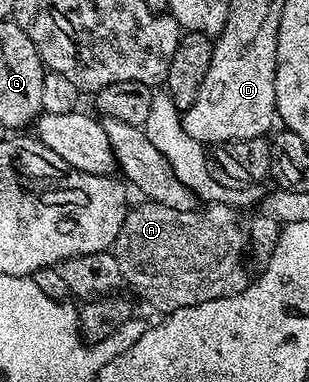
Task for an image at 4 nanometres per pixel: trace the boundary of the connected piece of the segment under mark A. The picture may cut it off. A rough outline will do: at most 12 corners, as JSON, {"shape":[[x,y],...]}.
{"shape":[[233,206],[129,211],[122,278],[163,315],[204,304],[248,246]]}

